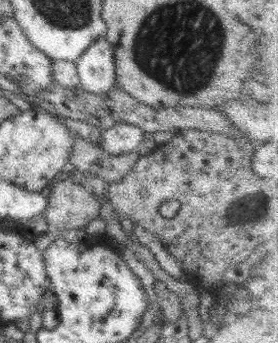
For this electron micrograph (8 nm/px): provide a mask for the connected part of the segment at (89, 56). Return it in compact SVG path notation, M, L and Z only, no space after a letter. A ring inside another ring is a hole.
M104 37L94 42L75 65L83 90L104 95L117 88L114 50Z

